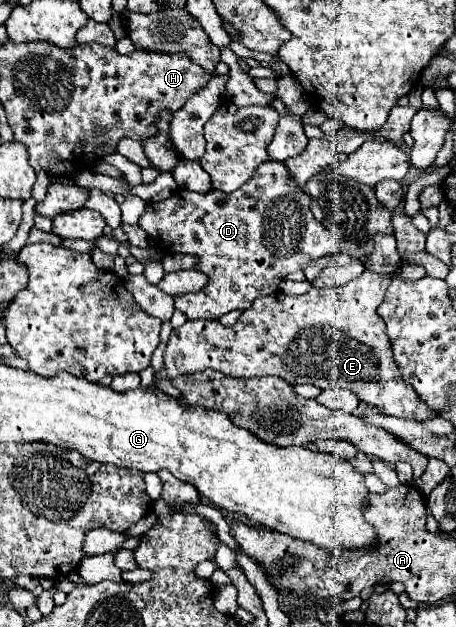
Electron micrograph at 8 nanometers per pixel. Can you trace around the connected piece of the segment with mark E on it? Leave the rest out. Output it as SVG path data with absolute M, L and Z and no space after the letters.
M366 269L344 287L310 289L300 297L288 297L280 291L258 297L230 327L224 327L220 321L186 321L172 331L164 351L164 367L156 373L150 389L158 391L156 383L160 379L174 379L204 369L216 369L236 379L276 375L292 385L312 383L320 389L350 389L360 401L380 407L386 415L416 421L432 419L434 411L404 383L392 359L384 321L378 315L388 285L390 279Z

